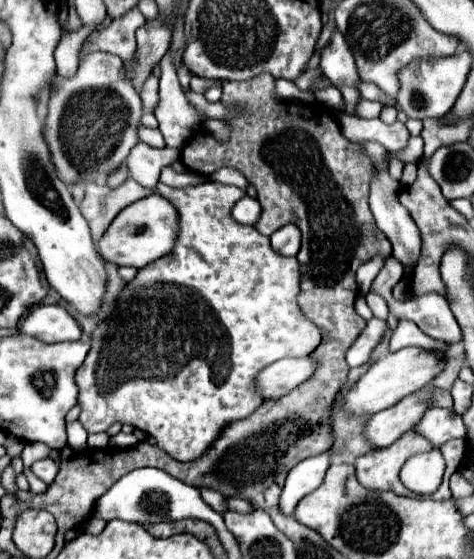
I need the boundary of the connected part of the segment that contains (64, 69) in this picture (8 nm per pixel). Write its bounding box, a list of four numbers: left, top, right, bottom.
[55,26,96,77]

